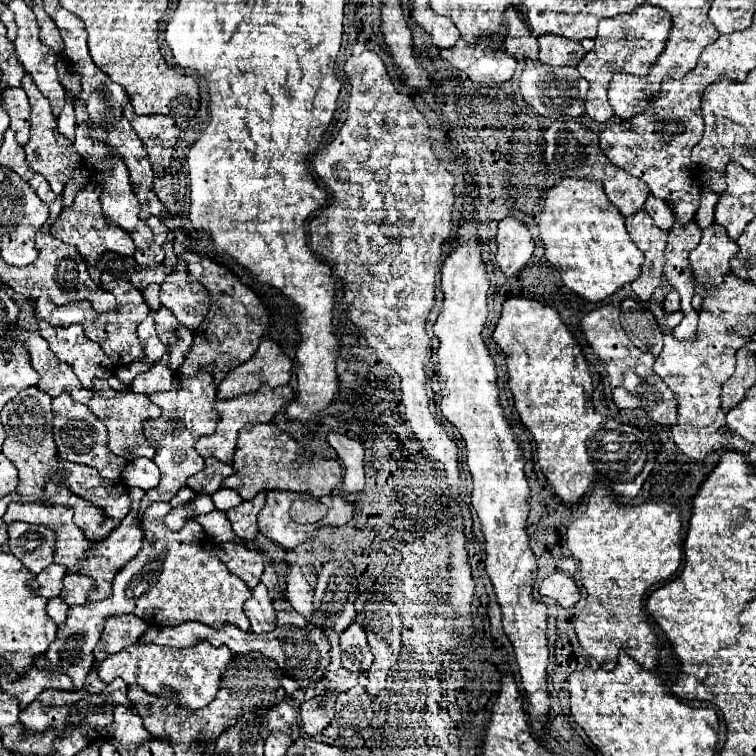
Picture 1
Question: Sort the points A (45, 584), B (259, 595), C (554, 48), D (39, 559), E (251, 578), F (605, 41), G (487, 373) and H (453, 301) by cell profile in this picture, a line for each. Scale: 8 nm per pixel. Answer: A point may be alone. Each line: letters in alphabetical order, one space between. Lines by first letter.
A
B
C
D
E
F
G H

